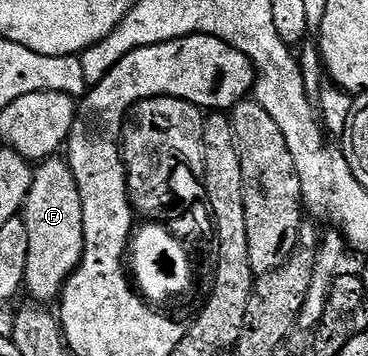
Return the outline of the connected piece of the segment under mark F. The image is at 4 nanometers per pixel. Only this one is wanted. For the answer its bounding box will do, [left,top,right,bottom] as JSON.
[20,155,84,303]

